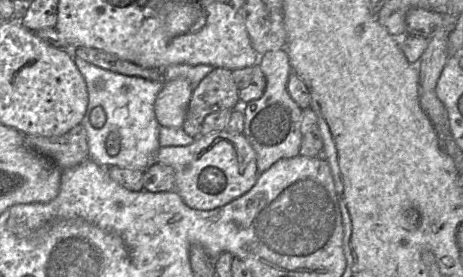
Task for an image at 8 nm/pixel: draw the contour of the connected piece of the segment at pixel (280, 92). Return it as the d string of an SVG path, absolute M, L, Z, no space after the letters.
M284 48L269 51L260 56L258 64L266 78L262 97L249 103L242 103L245 114L243 134L256 153L259 174L267 171L275 162L300 154L302 108L291 98L287 90L292 72L289 57Z

